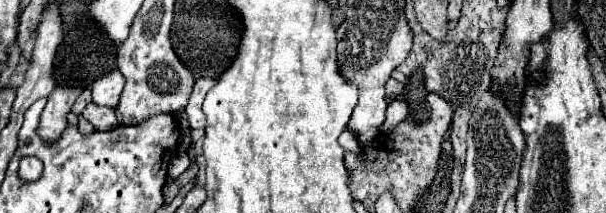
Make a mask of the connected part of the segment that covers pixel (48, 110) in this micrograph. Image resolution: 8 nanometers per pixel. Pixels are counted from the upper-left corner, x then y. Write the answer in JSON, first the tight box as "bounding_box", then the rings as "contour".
{"bounding_box":[39,84,81,142],"contour":[[[57,84],[53,88],[49,102],[41,114],[41,124],[39,124],[39,132],[41,132],[39,136],[43,140],[47,140],[47,142],[57,140],[57,136],[67,126],[67,114],[69,114],[69,110],[79,94],[81,94],[81,90],[73,88],[73,86]]]}

